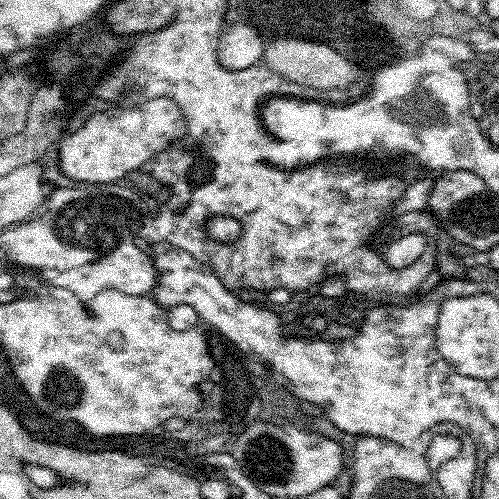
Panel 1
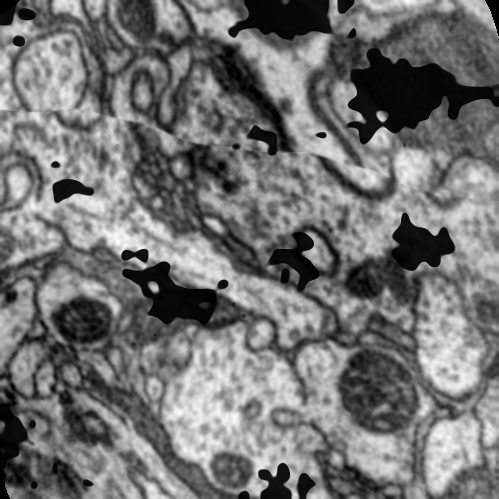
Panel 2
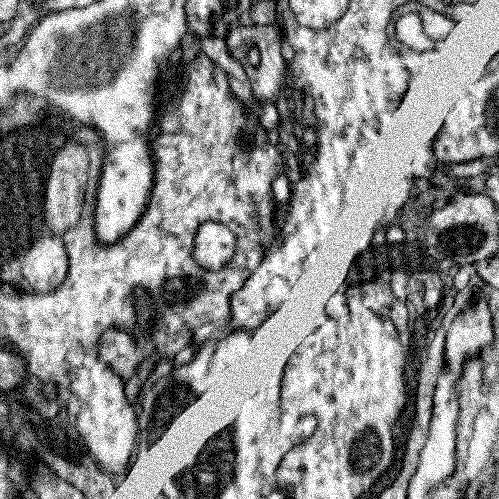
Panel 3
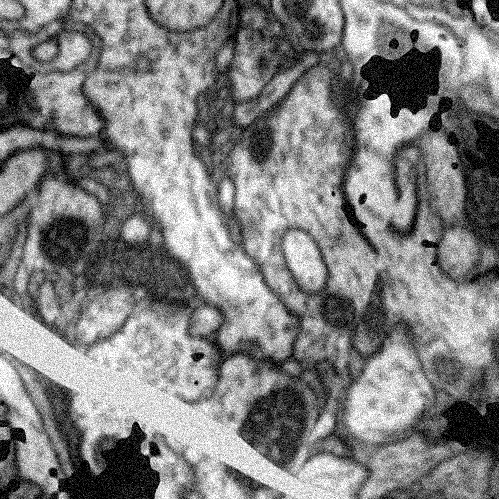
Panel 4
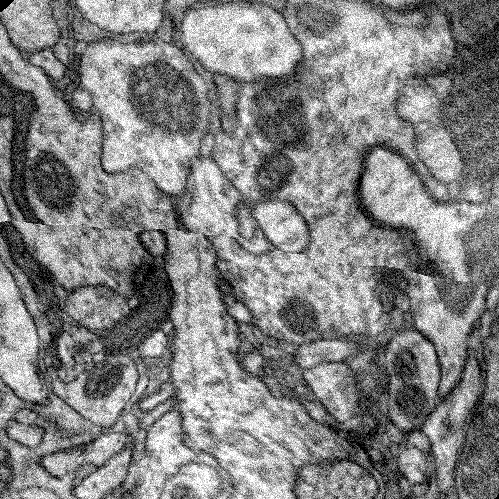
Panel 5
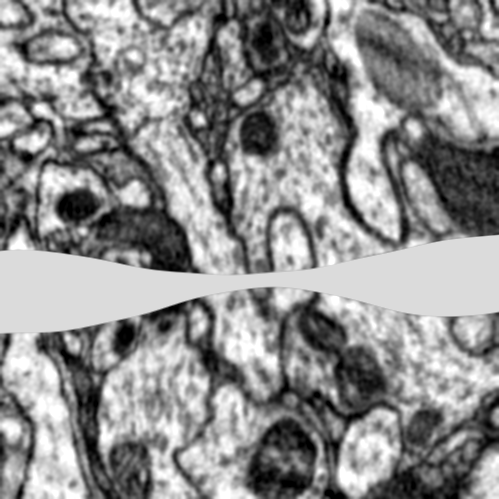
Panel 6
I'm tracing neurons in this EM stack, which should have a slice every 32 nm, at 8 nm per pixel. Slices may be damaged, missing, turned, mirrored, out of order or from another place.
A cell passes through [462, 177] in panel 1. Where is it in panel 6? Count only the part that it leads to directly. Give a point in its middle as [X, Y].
[303, 12]

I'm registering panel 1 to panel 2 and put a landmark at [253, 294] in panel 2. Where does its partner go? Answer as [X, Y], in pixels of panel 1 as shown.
[217, 308]

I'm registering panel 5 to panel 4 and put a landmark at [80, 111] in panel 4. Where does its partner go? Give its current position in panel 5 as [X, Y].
[167, 434]

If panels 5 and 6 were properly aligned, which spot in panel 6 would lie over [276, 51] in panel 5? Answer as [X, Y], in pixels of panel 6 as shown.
[381, 420]

